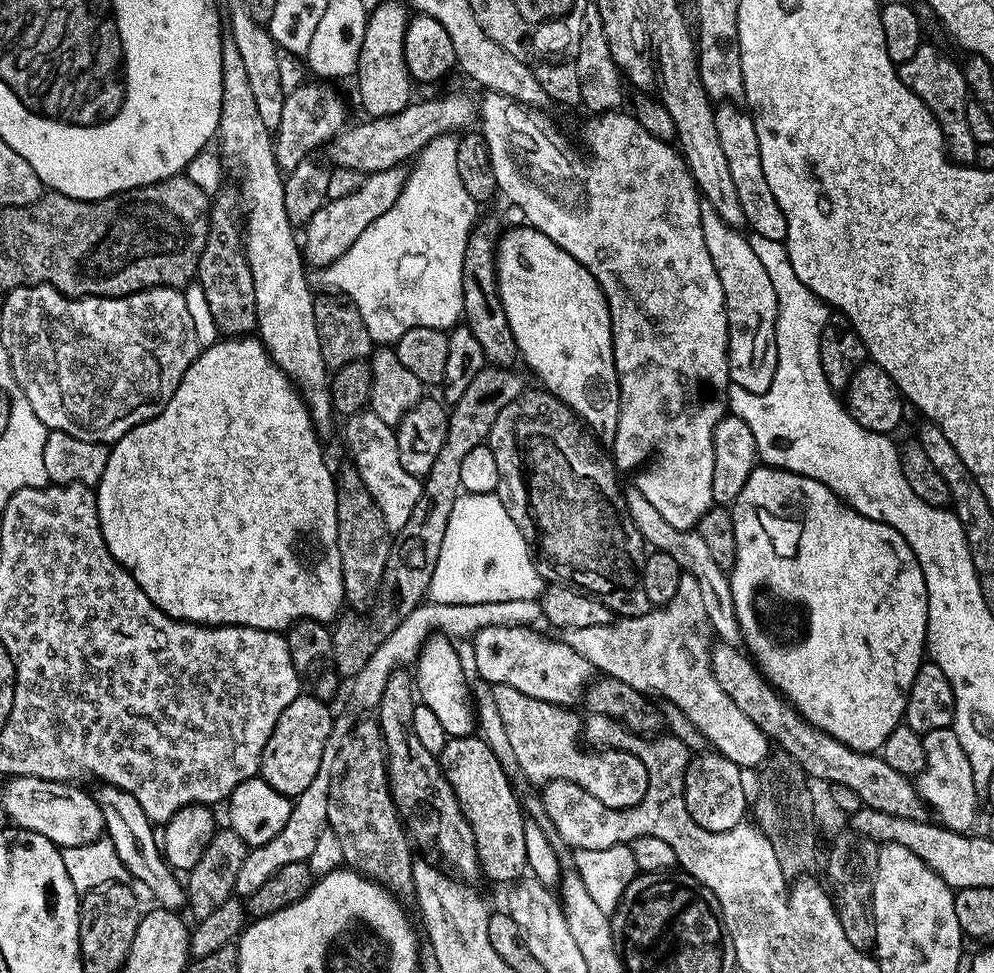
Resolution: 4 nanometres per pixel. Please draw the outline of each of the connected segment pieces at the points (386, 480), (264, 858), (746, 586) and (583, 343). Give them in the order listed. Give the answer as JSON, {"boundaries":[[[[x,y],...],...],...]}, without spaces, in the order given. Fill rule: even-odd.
{"boundaries":[[[[371,410],[355,412],[343,421],[344,440],[348,443],[348,452],[351,463],[355,464],[360,472],[362,482],[370,490],[378,510],[382,510],[382,518],[386,522],[389,533],[399,532],[402,526],[406,526],[414,506],[418,506],[421,477],[410,474],[402,466],[400,451],[396,441],[396,433],[393,425],[382,422],[378,414]]],[[[319,772],[316,775],[313,787],[307,789],[293,801],[290,818],[287,819],[286,826],[279,831],[279,834],[268,844],[261,847],[249,849],[248,855],[242,862],[242,867],[238,870],[238,878],[235,880],[233,891],[242,898],[252,896],[262,883],[271,878],[274,873],[288,866],[292,862],[306,862],[312,851],[316,847],[318,838],[327,827],[329,812],[329,796],[327,788],[329,786],[327,773]]],[[[753,467],[744,480],[744,489],[731,505],[730,511],[737,554],[728,581],[734,598],[734,610],[738,618],[742,644],[747,655],[763,673],[765,680],[799,712],[803,720],[807,720],[813,727],[854,750],[879,753],[890,732],[902,723],[910,686],[914,686],[914,674],[918,674],[920,665],[926,660],[928,591],[922,566],[918,566],[914,550],[910,550],[910,546],[902,538],[902,534],[898,534],[898,530],[858,514],[822,482],[793,472],[785,472],[782,468]]],[[[523,227],[512,228],[509,232],[507,229],[494,249],[496,289],[500,291],[506,318],[510,318],[510,330],[514,330],[519,359],[525,360],[529,368],[527,371],[532,371],[551,395],[571,406],[601,441],[611,442],[616,438],[620,417],[620,383],[614,362],[608,300],[594,274],[590,274],[578,258],[566,254],[562,246],[546,238],[546,234],[538,229]]]]}

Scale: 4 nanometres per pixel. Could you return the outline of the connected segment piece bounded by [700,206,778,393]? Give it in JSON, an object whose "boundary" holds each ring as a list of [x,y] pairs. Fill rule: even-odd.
{"boundary":[[[707,206],[701,207],[700,221],[706,250],[710,250],[710,262],[714,262],[714,270],[722,282],[728,323],[729,381],[748,393],[765,393],[774,382],[778,362],[778,294],[774,294],[774,282],[770,282],[770,274],[766,274],[766,266],[762,266],[762,258],[754,254],[754,246],[750,246],[748,236],[740,228],[730,227],[714,209]]]}

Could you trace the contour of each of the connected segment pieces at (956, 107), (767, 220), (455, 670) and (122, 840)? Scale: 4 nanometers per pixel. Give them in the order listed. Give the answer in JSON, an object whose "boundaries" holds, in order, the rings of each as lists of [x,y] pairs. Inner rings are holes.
{"boundaries":[[[[924,42],[910,62],[899,65],[898,71],[901,82],[926,105],[930,114],[934,114],[949,157],[957,164],[975,165],[977,143],[966,122],[966,106],[970,103],[970,97],[963,67],[955,64],[950,57],[943,56],[934,45]]],[[[724,102],[715,109],[716,129],[718,138],[722,142],[722,154],[726,154],[726,163],[730,166],[730,174],[734,181],[734,190],[738,190],[738,202],[742,202],[742,214],[744,224],[752,227],[751,231],[762,238],[774,238],[787,241],[788,220],[783,210],[778,206],[774,194],[770,194],[770,185],[766,182],[766,174],[762,174],[762,154],[758,154],[758,130],[754,130],[754,122],[751,115],[743,107],[732,102]]],[[[435,633],[428,637],[414,666],[419,701],[441,719],[450,738],[471,736],[476,730],[472,688],[466,682],[466,672],[455,646],[450,638]]],[[[104,784],[94,792],[98,806],[104,815],[104,831],[111,840],[114,850],[118,850],[118,858],[122,858],[122,866],[126,866],[129,877],[137,885],[145,884],[155,903],[171,912],[180,912],[186,904],[186,888],[181,877],[165,860],[162,847],[154,842],[154,825],[152,819],[138,806],[138,798],[126,790]]]]}

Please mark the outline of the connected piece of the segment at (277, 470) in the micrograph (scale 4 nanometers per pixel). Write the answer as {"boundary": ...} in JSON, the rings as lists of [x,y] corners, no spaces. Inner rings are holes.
{"boundary":[[[252,334],[218,339],[209,348],[203,349],[186,374],[182,374],[178,390],[174,390],[170,402],[166,402],[159,416],[134,426],[134,430],[111,445],[106,470],[94,488],[100,529],[110,554],[132,573],[134,582],[138,582],[146,598],[150,598],[158,610],[177,620],[187,620],[190,624],[237,624],[243,628],[283,633],[298,620],[335,621],[346,604],[342,558],[338,554],[336,477],[333,469],[328,469],[328,460],[324,457],[320,440],[321,433],[316,431],[316,423],[300,397],[300,391],[270,358],[260,339]]]}

